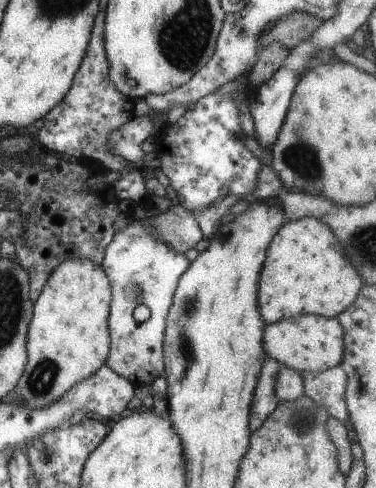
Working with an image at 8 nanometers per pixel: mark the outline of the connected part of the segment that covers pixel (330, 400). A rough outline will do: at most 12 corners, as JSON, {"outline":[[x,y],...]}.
{"outline":[[340,365],[304,371],[303,389],[340,422],[348,418],[342,400],[346,376]]}

